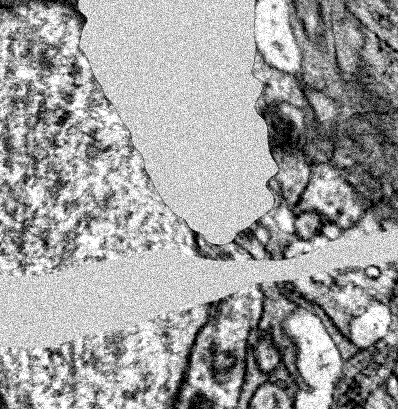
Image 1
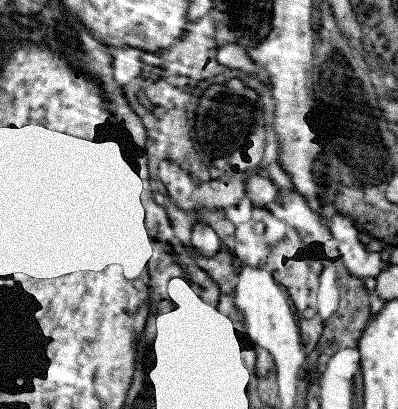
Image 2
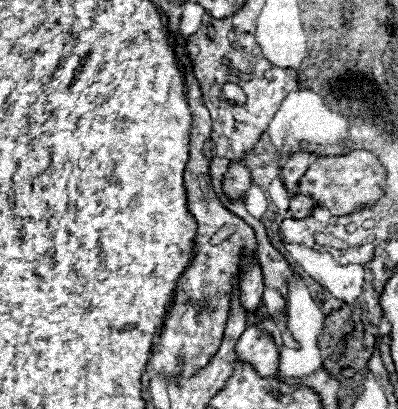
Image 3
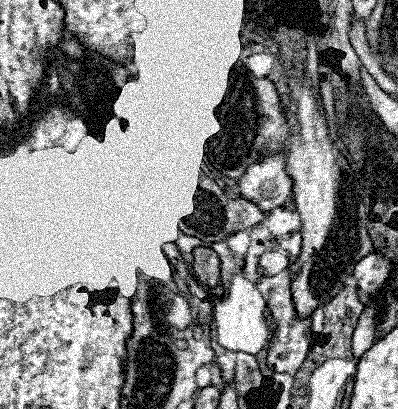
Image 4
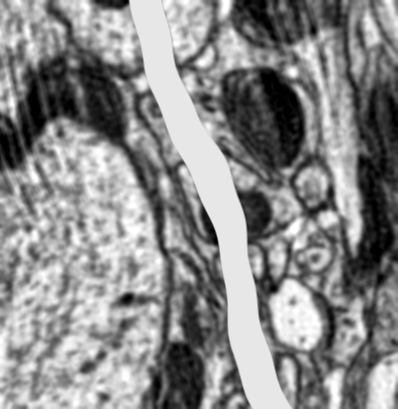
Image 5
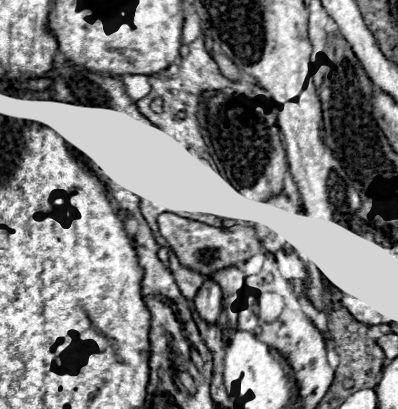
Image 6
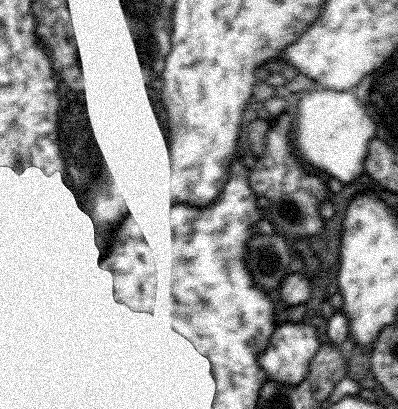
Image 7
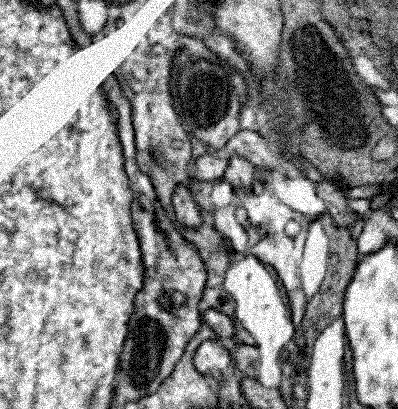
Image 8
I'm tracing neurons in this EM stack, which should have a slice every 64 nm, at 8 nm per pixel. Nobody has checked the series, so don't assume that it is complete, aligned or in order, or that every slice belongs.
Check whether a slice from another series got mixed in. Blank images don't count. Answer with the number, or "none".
7

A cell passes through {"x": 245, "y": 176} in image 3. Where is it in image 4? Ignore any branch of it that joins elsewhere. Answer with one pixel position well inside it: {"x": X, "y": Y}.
{"x": 207, "y": 261}

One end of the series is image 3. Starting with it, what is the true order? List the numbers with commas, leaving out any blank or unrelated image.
3, 1, 8, 2, 6, 5, 4

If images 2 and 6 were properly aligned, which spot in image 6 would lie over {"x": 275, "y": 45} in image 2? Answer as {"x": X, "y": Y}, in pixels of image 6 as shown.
{"x": 272, "y": 60}

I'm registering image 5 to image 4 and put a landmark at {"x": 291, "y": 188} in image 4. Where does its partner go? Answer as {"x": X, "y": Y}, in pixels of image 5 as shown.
{"x": 328, "y": 183}

